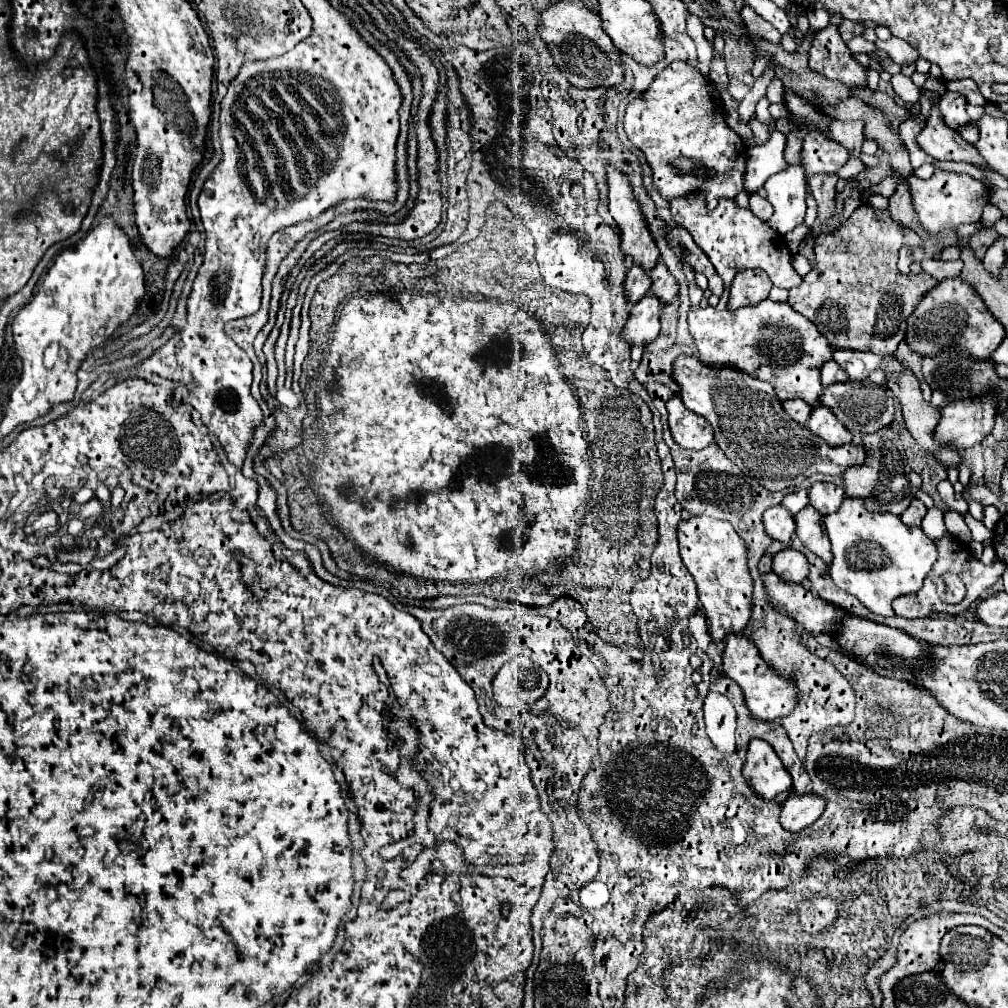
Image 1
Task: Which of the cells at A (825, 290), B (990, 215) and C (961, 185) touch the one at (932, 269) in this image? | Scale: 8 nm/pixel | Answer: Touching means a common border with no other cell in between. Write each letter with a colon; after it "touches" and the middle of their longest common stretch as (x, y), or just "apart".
A: touches (931, 275)
B: apart
C: touches (929, 258)

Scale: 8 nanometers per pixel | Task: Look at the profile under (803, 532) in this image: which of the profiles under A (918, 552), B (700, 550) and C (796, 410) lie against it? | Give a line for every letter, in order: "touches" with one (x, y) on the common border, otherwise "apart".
A: touches (828, 539)
B: apart
C: apart

